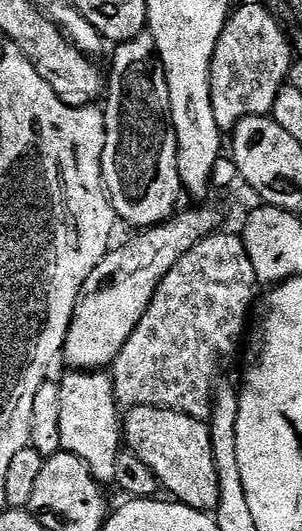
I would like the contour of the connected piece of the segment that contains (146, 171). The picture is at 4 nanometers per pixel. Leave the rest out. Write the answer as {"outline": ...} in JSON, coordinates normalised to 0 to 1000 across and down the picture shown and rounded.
{"outline":[[[477,58],[457,62],[440,73],[424,77],[397,77],[377,87],[381,109],[368,115],[368,137],[361,130],[361,173],[351,177],[348,203],[341,205],[341,222],[354,234],[354,252],[348,254],[348,284],[334,292],[334,322],[341,324],[341,348],[354,354],[354,373],[368,379],[368,388],[381,394],[384,411],[397,418],[407,416],[421,424],[437,424],[437,433],[470,435],[500,431],[513,424],[530,424],[536,416],[556,416],[576,409],[596,392],[593,369],[609,369],[606,339],[586,322],[586,254],[573,239],[573,224],[566,222],[566,196],[560,194],[560,149],[546,141],[546,126],[526,109],[520,96],[520,81],[503,73],[497,60]]]}

